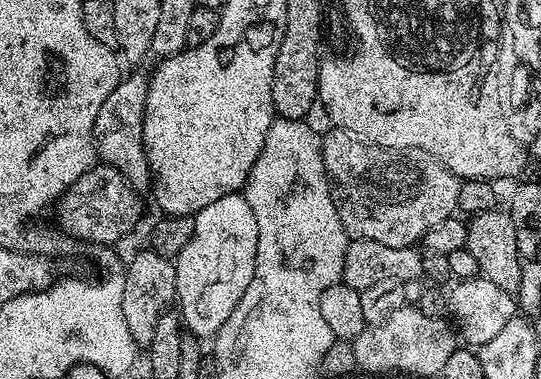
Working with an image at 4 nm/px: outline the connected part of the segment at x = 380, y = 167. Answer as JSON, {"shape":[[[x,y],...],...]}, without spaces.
{"shape":[[[333,126],[330,129],[329,133],[321,136],[325,177],[329,180],[339,218],[350,238],[379,242],[383,246],[411,248],[424,241],[431,226],[439,226],[439,222],[458,211],[462,181],[454,172],[444,168],[434,156],[412,150],[380,148],[378,144],[368,143],[345,128]]]}

